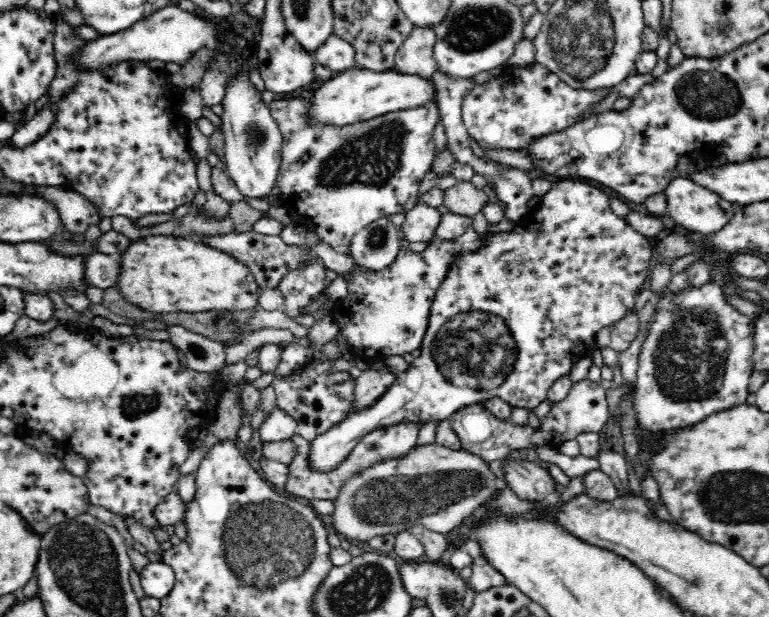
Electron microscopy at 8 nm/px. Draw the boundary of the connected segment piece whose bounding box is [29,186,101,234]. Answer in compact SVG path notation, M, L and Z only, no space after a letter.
M41 187L36 193L29 193L52 201L58 211L62 224L75 234L85 232L86 227L99 224L101 216L96 215L96 207L79 192L62 187Z

